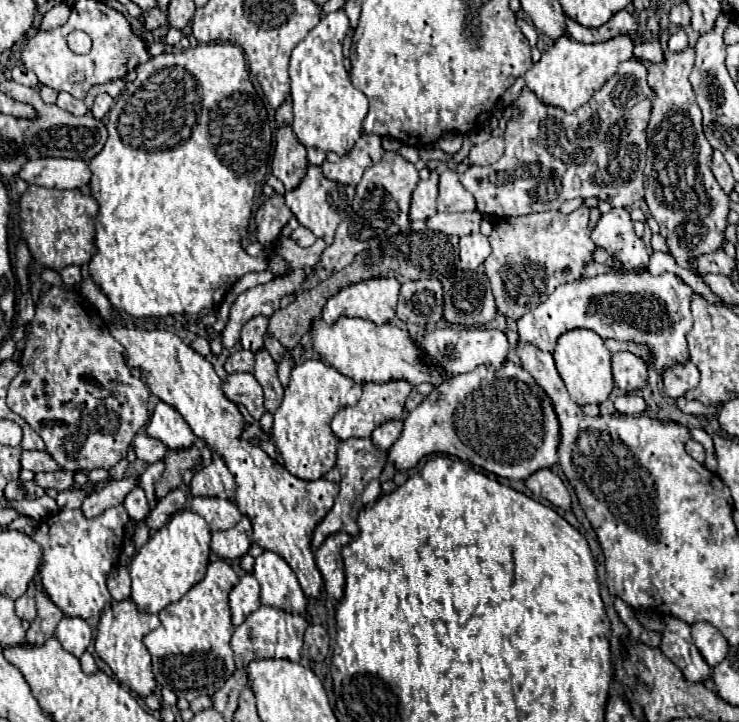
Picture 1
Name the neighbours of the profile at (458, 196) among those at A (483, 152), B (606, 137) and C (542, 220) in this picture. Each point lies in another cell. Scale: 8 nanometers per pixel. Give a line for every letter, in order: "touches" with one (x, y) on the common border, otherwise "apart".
A: apart
B: touches (467, 190)
C: apart

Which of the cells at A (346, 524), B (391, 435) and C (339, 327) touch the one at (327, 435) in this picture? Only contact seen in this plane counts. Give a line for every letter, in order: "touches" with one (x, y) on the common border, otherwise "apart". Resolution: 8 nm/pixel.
A: touches (335, 453)
B: apart
C: touches (339, 372)

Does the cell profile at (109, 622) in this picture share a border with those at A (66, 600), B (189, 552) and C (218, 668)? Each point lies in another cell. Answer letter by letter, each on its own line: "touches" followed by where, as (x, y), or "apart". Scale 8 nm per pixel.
A: touches (105, 608)
B: touches (140, 609)
C: touches (148, 650)

